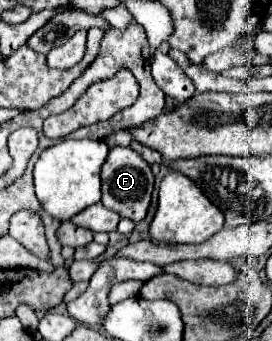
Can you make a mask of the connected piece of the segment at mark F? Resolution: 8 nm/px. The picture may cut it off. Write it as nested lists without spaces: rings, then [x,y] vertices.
[[[130,146],[110,148],[108,158],[102,166],[100,178],[102,178],[102,204],[106,208],[120,214],[120,218],[130,218],[132,222],[144,220],[148,206],[150,206],[150,200],[152,200],[154,176],[152,176],[148,162],[140,154],[136,154]]]

